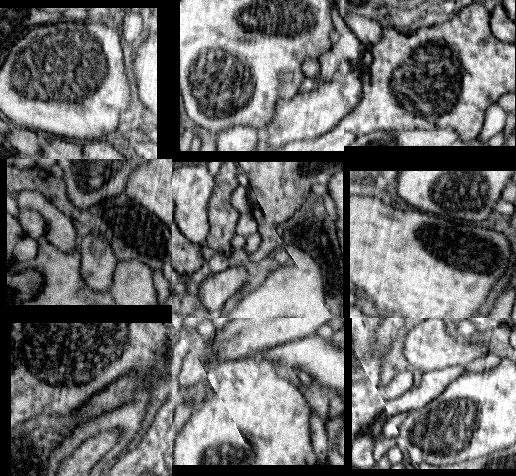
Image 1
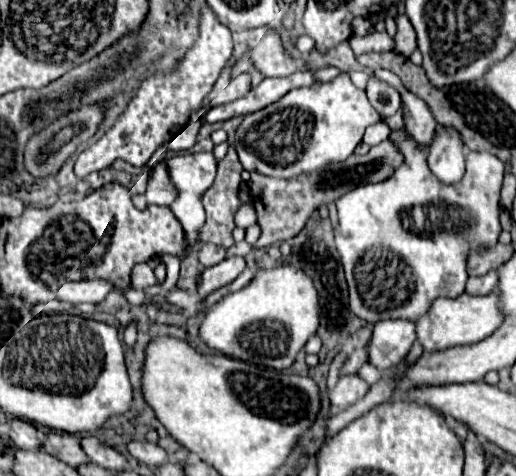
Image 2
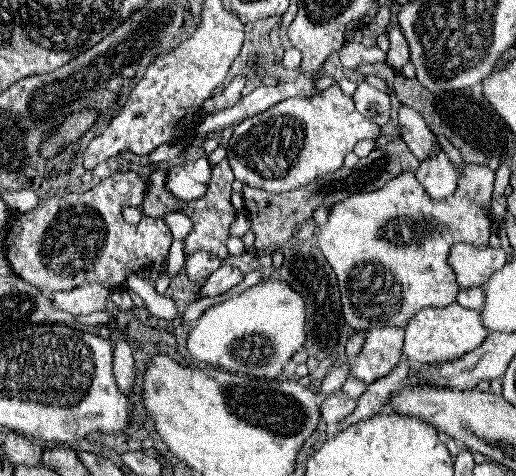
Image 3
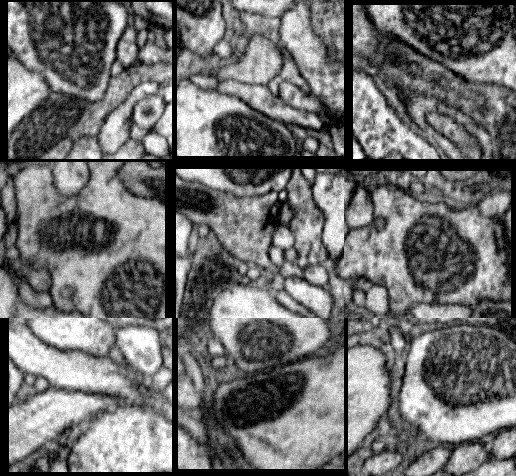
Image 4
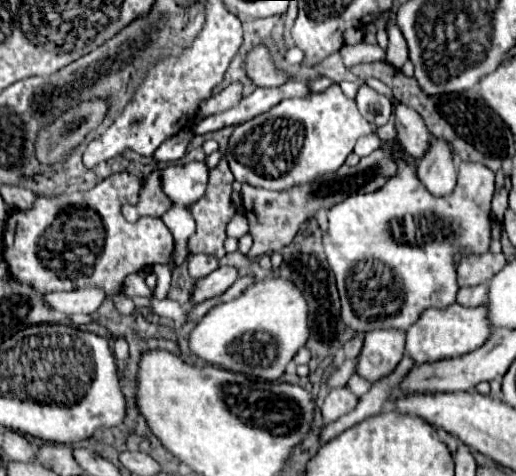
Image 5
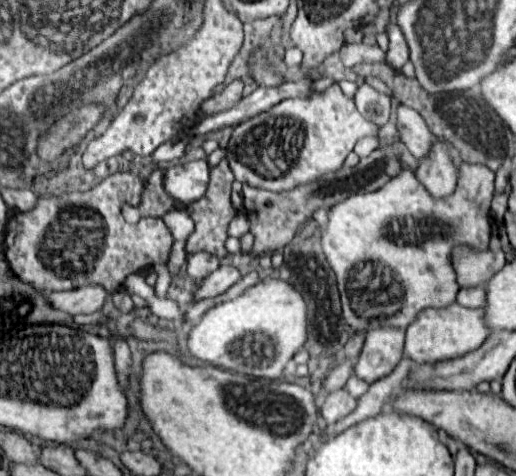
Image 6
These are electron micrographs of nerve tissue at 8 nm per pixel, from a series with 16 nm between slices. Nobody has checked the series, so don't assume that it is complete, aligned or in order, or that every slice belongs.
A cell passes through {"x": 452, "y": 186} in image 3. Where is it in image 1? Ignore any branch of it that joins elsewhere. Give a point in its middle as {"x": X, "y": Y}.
{"x": 99, "y": 263}

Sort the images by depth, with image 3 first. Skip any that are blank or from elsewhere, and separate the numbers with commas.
3, 6, 5, 2, 4, 1

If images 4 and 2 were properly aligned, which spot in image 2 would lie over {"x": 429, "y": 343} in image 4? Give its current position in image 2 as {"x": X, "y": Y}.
{"x": 99, "y": 332}

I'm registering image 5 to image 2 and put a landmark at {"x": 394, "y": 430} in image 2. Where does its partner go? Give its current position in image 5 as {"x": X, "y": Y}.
{"x": 385, "y": 441}

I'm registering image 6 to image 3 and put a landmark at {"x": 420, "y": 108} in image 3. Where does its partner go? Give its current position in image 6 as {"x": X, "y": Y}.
{"x": 420, "y": 108}

